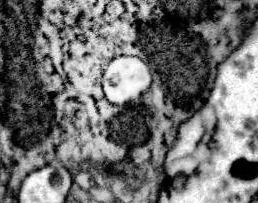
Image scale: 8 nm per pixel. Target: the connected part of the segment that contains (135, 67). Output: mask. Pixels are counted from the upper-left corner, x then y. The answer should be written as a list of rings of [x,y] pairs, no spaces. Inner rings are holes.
[[[117,56],[109,62],[103,74],[103,92],[105,98],[123,106],[133,100],[139,100],[151,86],[149,66],[135,56]]]

